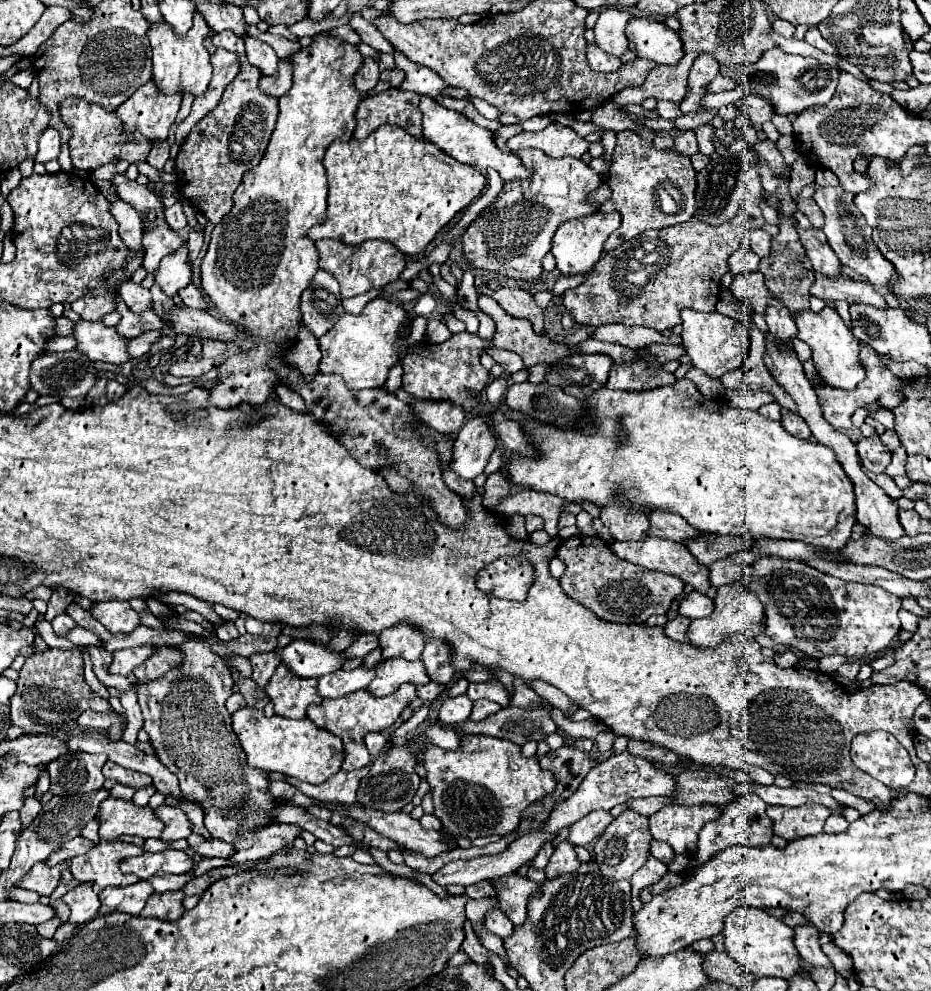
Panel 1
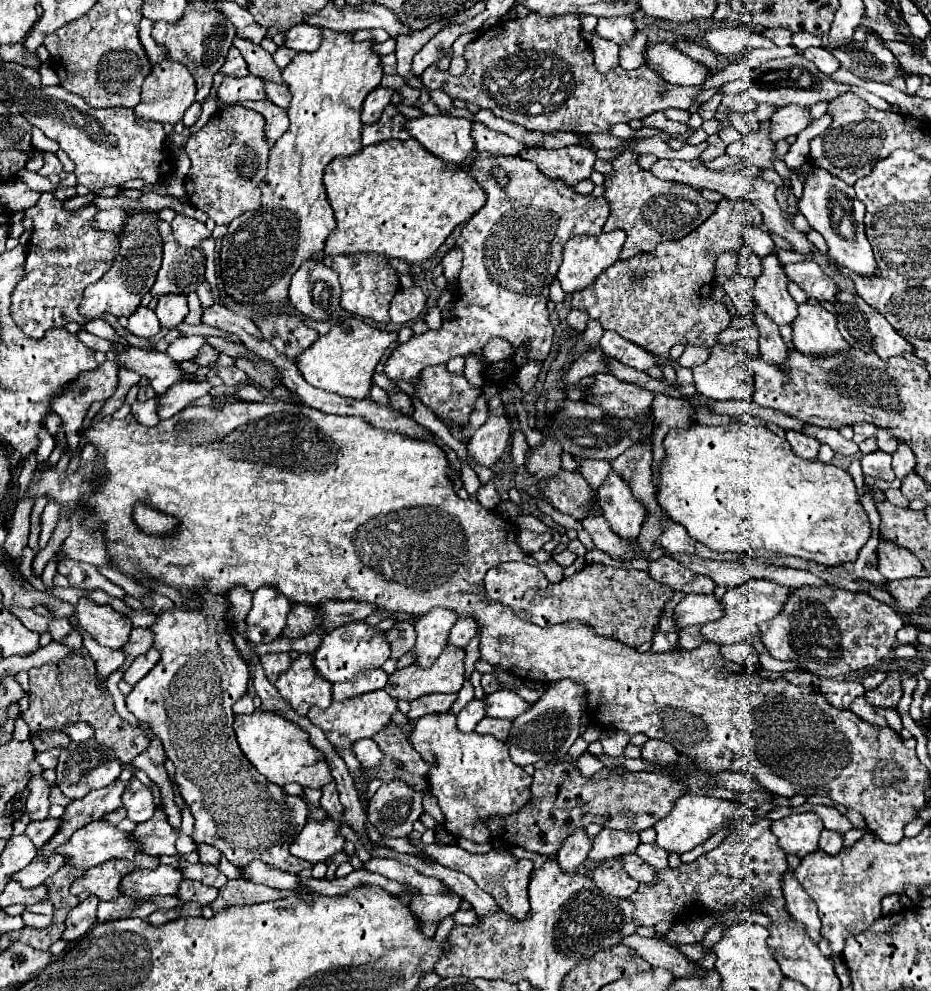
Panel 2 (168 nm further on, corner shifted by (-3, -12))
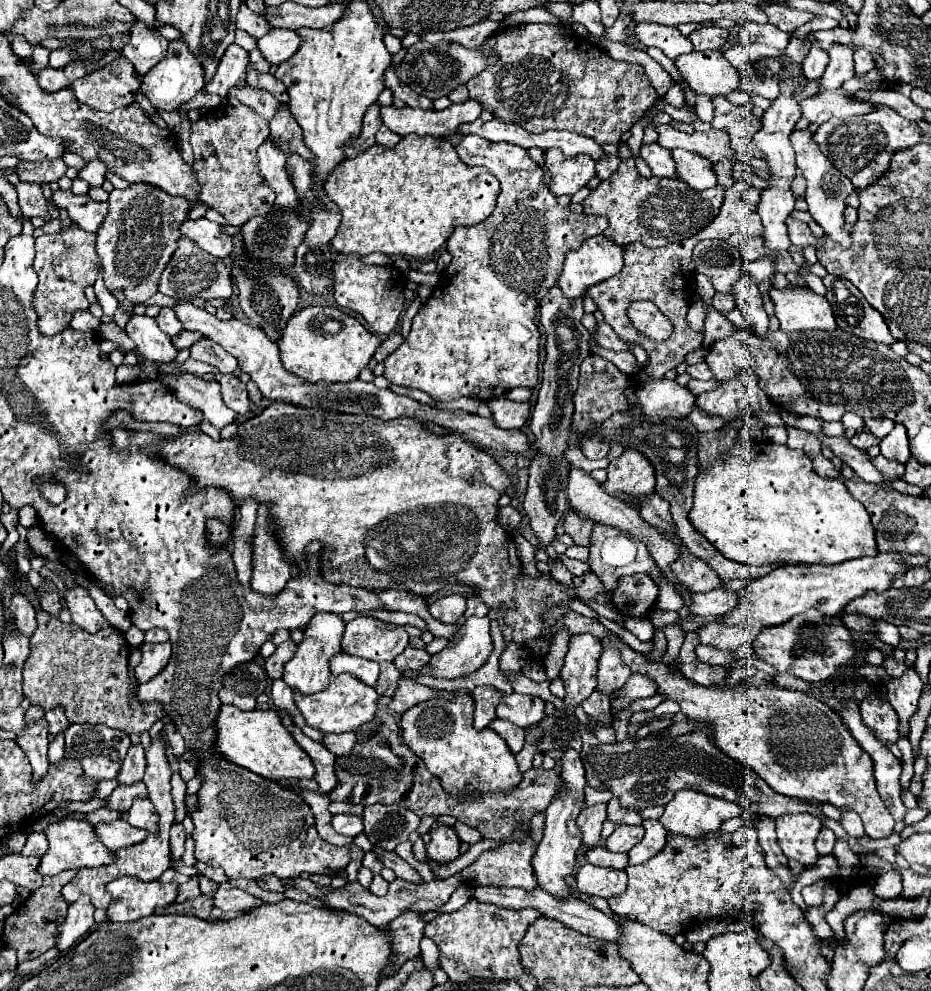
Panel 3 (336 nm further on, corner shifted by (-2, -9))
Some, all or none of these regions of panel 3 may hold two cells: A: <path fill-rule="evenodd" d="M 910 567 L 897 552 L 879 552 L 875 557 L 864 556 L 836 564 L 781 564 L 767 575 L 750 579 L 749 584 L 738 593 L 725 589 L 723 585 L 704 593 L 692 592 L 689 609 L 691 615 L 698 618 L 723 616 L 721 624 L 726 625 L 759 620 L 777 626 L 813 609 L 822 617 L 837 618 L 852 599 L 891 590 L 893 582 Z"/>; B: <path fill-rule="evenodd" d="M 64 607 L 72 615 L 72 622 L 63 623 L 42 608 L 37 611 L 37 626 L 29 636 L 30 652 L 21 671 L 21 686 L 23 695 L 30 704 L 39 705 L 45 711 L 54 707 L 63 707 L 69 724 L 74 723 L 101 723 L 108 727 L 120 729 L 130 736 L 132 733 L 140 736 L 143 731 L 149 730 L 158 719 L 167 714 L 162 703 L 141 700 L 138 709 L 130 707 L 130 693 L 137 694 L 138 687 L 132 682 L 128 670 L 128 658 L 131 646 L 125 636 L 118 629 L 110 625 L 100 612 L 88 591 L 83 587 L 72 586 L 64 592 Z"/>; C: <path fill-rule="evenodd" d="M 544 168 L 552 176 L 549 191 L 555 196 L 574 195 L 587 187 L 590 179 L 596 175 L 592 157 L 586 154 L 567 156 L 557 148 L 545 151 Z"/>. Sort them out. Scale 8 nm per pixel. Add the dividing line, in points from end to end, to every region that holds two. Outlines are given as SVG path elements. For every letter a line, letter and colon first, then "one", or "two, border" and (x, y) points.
A: two, border (737, 593), (734, 606), (722, 615)
B: two, border (72, 622), (89, 632), (95, 632), (110, 626)
C: one

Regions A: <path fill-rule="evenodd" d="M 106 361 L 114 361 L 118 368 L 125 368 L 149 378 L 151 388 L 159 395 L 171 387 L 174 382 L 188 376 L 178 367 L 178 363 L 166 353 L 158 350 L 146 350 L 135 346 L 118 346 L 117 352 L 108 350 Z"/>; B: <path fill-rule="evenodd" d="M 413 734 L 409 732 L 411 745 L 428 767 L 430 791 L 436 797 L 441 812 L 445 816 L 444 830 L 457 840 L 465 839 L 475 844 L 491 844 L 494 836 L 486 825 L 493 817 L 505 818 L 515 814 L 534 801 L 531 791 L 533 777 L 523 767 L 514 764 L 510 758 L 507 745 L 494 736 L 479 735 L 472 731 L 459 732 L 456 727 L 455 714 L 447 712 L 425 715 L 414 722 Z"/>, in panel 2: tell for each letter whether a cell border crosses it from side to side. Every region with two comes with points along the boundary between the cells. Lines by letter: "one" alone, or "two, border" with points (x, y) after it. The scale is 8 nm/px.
A: one
B: one

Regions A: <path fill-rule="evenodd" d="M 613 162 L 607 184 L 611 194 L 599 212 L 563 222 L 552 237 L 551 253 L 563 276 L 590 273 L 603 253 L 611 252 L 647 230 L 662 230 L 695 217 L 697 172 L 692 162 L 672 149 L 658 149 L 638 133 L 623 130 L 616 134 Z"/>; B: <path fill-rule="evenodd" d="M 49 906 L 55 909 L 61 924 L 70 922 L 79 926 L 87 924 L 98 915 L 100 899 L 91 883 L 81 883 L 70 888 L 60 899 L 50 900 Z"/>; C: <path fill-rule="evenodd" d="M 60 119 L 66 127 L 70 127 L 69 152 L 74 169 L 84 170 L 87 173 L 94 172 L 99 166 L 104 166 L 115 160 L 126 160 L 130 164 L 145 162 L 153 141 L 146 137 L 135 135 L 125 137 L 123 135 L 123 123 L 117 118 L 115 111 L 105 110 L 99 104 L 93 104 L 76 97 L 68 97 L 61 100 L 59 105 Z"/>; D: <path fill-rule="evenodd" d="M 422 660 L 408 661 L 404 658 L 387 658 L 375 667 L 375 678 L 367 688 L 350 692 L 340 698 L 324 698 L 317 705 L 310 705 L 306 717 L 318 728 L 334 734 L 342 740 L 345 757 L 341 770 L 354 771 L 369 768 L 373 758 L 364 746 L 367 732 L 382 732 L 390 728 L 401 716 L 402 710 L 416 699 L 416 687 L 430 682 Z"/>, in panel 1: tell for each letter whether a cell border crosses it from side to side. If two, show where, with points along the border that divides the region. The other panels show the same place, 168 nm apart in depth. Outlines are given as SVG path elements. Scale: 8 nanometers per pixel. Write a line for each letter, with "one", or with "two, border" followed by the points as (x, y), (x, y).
A: two, border (599, 211), (617, 211), (620, 217), (619, 226), (603, 244), (603, 252)
B: two, border (61, 898), (69, 909), (68, 921)
C: one
D: two, border (416, 686), (404, 682), (391, 693), (382, 696), (375, 695), (367, 687)

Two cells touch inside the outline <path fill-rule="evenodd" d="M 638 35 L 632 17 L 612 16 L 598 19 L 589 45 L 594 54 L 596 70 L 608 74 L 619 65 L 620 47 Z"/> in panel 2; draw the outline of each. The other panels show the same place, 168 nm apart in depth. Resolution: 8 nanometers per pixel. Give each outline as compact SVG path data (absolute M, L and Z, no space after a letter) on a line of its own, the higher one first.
M612 16L598 19L594 33L605 41L611 41L614 45L623 47L636 38L638 30L632 17Z
M593 33L589 45L594 54L594 64L596 70L603 74L608 74L610 70L616 69L619 65L620 47L614 45L614 42L605 41Z

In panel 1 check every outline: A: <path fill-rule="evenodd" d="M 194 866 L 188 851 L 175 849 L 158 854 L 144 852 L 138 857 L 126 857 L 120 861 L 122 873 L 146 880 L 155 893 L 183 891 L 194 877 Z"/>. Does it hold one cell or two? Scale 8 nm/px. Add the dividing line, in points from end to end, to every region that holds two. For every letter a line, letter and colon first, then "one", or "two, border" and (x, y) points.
A: two, border (192, 869), (190, 868), (183, 874), (158, 872), (146, 880)

